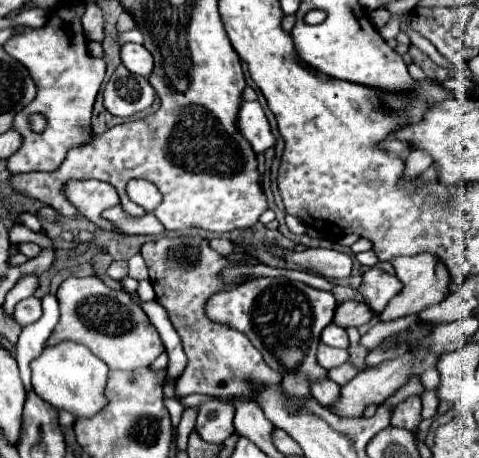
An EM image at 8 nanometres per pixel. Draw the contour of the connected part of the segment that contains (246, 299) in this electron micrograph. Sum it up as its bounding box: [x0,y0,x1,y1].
[205,277,337,401]

